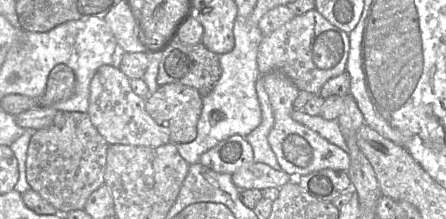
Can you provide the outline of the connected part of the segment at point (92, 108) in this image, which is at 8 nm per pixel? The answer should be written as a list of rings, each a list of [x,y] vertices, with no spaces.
[[[102,65],[95,72],[90,83],[87,114],[92,124],[109,145],[161,147],[170,143],[168,132],[147,113],[145,98],[132,91],[130,79],[116,65]]]

